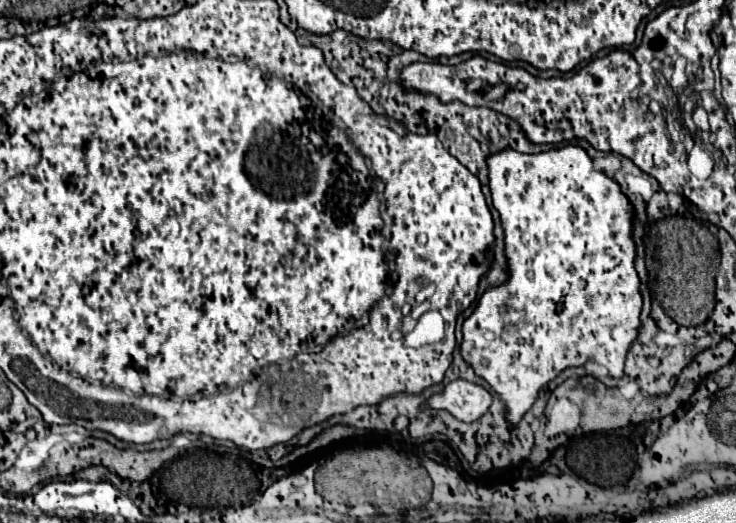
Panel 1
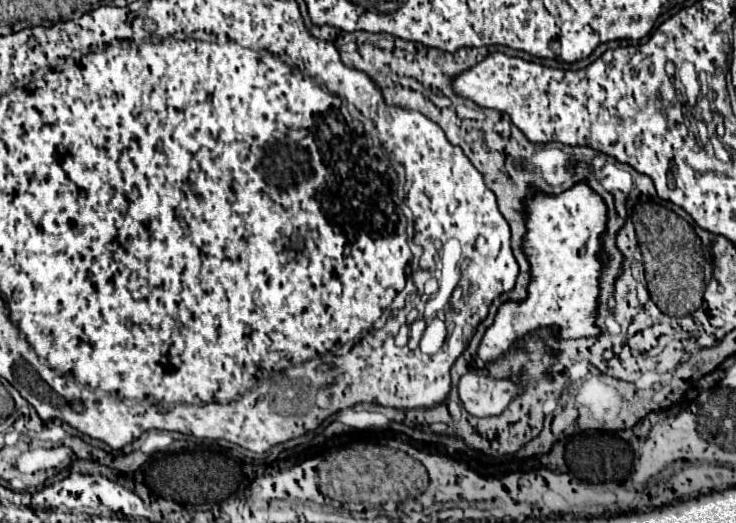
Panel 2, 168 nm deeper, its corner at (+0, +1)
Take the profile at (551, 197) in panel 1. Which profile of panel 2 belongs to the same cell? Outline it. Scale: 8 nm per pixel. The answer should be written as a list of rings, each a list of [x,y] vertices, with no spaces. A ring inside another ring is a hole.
[[[578,183],[572,189],[560,193],[560,195],[544,195],[536,193],[532,199],[528,199],[528,233],[524,237],[524,251],[530,261],[531,280],[528,285],[528,295],[524,303],[504,303],[498,311],[492,327],[486,331],[478,355],[484,361],[494,361],[502,353],[506,353],[514,339],[524,337],[526,333],[538,329],[538,327],[560,327],[562,339],[578,339],[581,337],[594,337],[600,335],[600,329],[595,324],[597,318],[598,297],[598,273],[602,269],[602,263],[598,261],[598,253],[602,249],[602,233],[606,229],[606,207],[604,201],[586,185]]]

